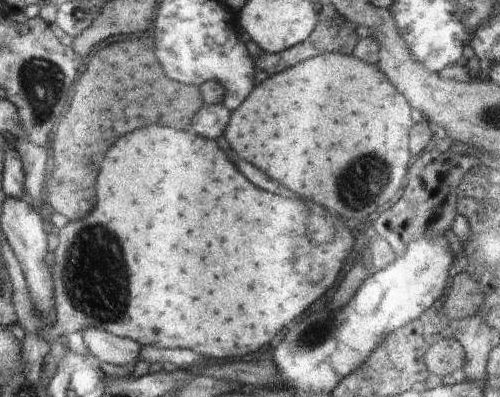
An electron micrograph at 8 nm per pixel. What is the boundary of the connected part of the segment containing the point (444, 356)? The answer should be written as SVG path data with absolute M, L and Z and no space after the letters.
M453 337L449 340L442 339L430 346L426 354L426 366L436 376L452 374L454 370L460 370L465 365L465 353L460 342Z

